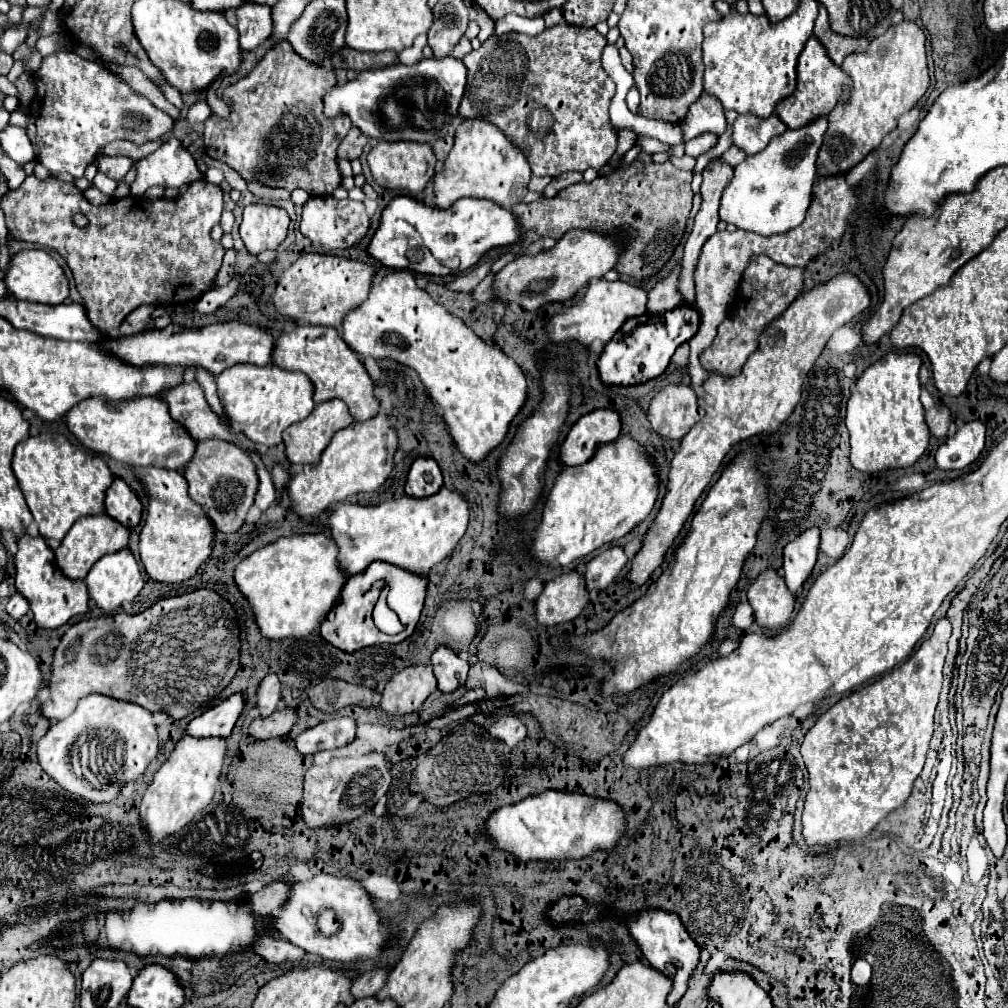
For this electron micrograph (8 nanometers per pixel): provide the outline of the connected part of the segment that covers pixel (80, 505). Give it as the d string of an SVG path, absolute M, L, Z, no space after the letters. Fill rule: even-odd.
M42 433L22 441L16 447L12 469L32 511L32 517L36 517L40 535L44 539L58 541L64 539L76 519L104 513L104 493L114 481L102 457L72 445L64 435L52 433Z

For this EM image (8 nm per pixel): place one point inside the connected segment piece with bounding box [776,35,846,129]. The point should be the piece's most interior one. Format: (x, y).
(821, 82)

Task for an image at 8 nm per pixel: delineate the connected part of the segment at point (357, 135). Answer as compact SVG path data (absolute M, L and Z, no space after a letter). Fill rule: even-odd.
M352 127L348 131L348 135L342 139L342 143L338 145L338 157L348 159L348 161L358 159L362 155L366 141L368 141L368 137L362 131L358 131L358 127Z

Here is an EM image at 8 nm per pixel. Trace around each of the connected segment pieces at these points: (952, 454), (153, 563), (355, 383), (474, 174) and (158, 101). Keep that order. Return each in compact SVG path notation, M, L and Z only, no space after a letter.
M970 421L954 437L948 437L936 451L936 465L940 469L964 469L978 459L984 449L986 427L980 421Z
M144 467L138 469L148 491L148 517L140 533L140 559L150 579L160 583L182 583L196 575L198 567L210 557L216 529L198 503L188 495L188 483L182 473Z
M300 325L292 333L282 333L274 345L274 363L292 371L302 371L314 383L314 401L324 403L330 399L342 399L356 421L368 421L380 411L376 397L376 383L364 369L362 361L354 351L340 339L334 327L322 325Z
M466 119L456 129L454 147L444 161L442 173L434 177L434 205L446 209L462 197L476 197L494 201L508 209L520 203L522 197L528 193L530 177L532 171L524 151L516 143L512 143L512 139L502 129L498 129L490 121Z
M120 67L120 75L122 75L122 79L124 79L136 93L148 97L158 109L162 109L162 111L166 111L170 117L178 119L180 111L164 99L162 91L160 91L152 81L148 81L148 79L142 75L142 71L138 71L136 67L124 67L124 69Z

